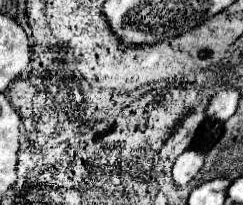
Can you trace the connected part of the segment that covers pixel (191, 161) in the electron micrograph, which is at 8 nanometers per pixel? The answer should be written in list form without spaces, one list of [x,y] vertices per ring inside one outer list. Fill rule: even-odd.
[[[202,150],[182,152],[172,168],[172,178],[174,178],[176,186],[186,186],[196,176],[196,172],[204,166],[204,160],[206,160],[206,152],[202,152]]]

